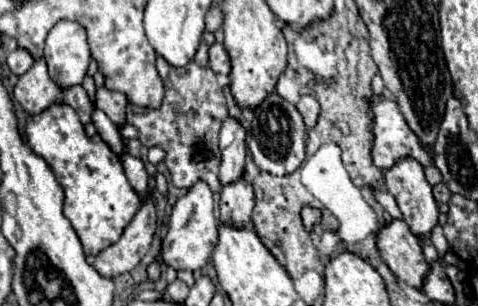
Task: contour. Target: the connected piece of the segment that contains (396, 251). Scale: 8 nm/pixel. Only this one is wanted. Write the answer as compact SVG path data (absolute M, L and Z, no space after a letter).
M392 220L392 224L378 232L378 250L396 278L422 290L422 280L426 280L426 268L430 268L430 264L422 254L418 238L404 220Z

